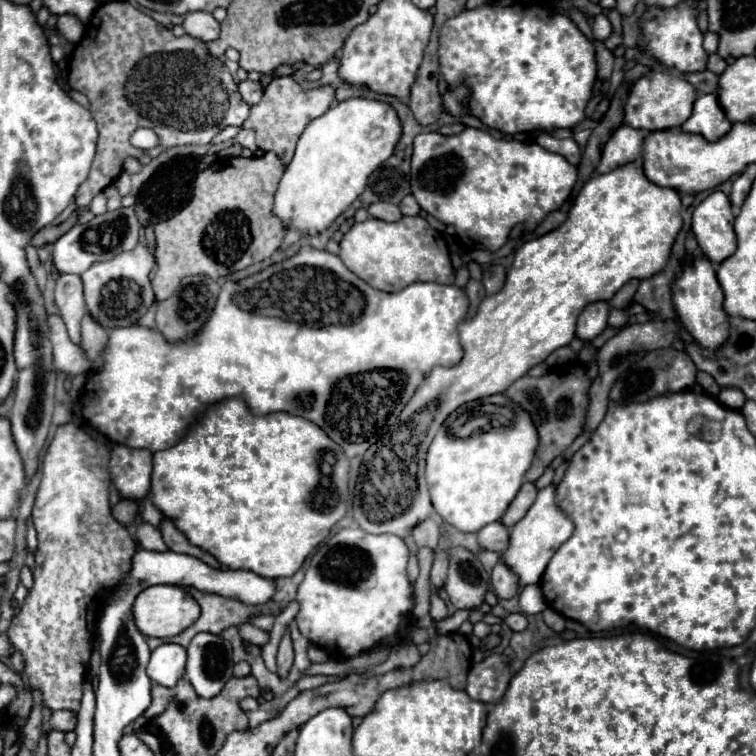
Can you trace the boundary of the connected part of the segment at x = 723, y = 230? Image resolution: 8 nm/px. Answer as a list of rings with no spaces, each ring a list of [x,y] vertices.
[[[720,190],[706,196],[692,214],[692,230],[702,252],[712,262],[722,262],[736,250],[734,212],[728,196]]]

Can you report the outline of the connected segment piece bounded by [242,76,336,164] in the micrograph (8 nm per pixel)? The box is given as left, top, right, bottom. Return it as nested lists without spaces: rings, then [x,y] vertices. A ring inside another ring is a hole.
[[[292,76],[286,78],[274,78],[258,104],[250,108],[248,120],[242,124],[242,128],[252,128],[256,132],[256,144],[262,150],[276,152],[284,164],[288,164],[294,156],[296,142],[310,120],[322,116],[330,104],[334,102],[334,88],[332,86],[318,86],[312,90],[304,90]]]

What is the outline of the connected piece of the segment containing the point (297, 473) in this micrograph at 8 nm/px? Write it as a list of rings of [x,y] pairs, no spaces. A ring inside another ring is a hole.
[[[228,398],[216,406],[212,406],[188,432],[186,438],[182,438],[176,446],[168,450],[160,450],[154,454],[154,470],[152,470],[152,486],[150,486],[150,498],[152,504],[164,514],[164,518],[172,520],[174,526],[192,542],[194,546],[210,552],[222,566],[230,570],[250,570],[262,578],[274,580],[280,576],[292,576],[300,570],[306,556],[328,536],[332,526],[346,514],[348,508],[348,458],[344,456],[342,448],[324,434],[316,424],[292,416],[288,412],[272,412],[266,416],[252,416],[242,402],[242,398]]]

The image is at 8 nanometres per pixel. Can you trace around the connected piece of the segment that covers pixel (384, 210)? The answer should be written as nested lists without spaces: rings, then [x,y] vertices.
[[[374,202],[368,206],[368,214],[386,222],[396,222],[402,218],[402,212],[398,206],[390,204],[390,202]]]

